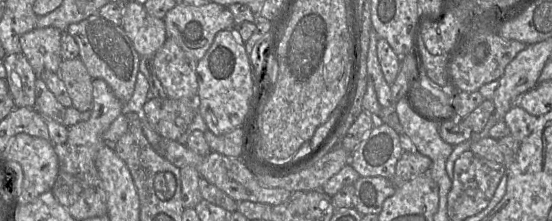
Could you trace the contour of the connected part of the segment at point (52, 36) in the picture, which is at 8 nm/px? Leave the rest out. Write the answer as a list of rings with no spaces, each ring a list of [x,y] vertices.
[[[54,27],[35,28],[19,39],[21,53],[25,56],[38,77],[43,73],[58,73],[63,61],[61,56],[62,32]]]

